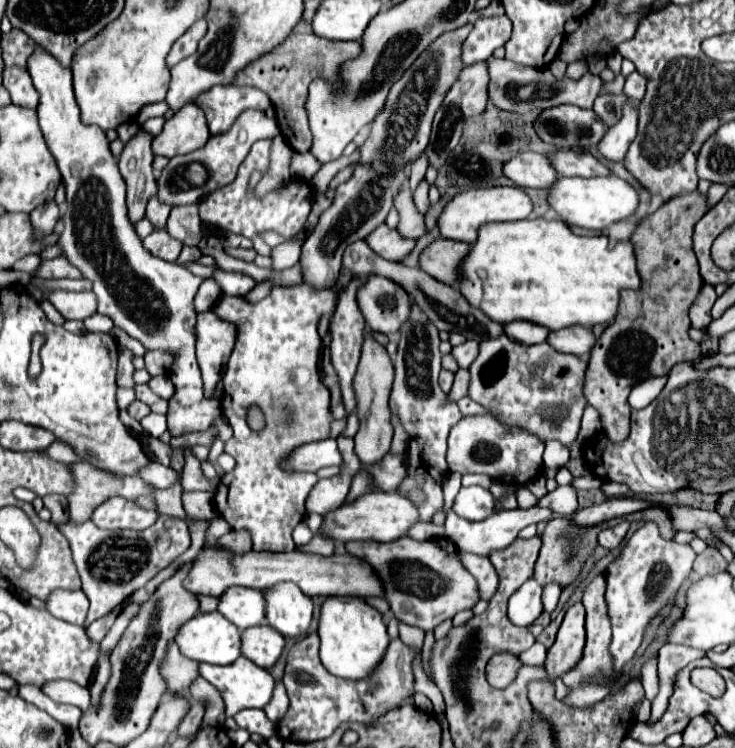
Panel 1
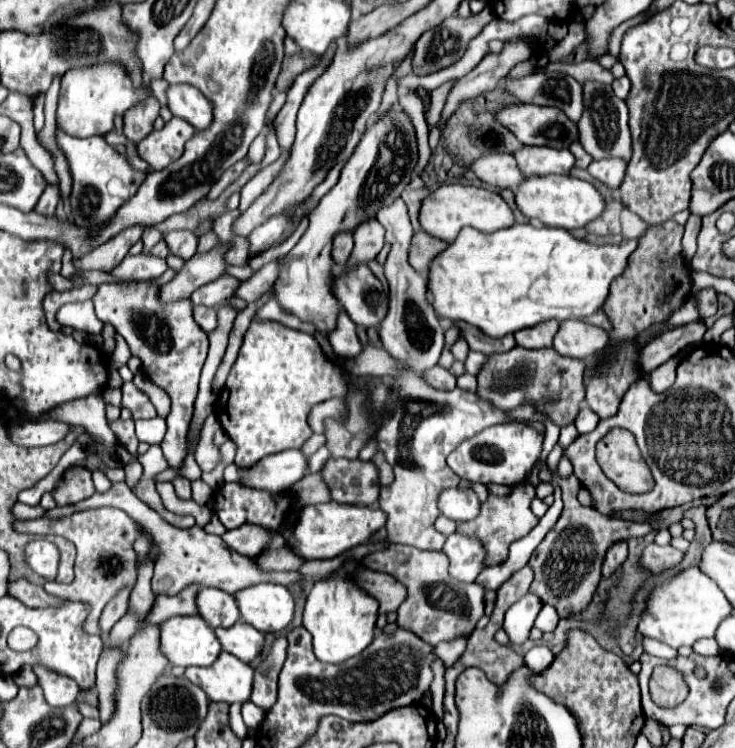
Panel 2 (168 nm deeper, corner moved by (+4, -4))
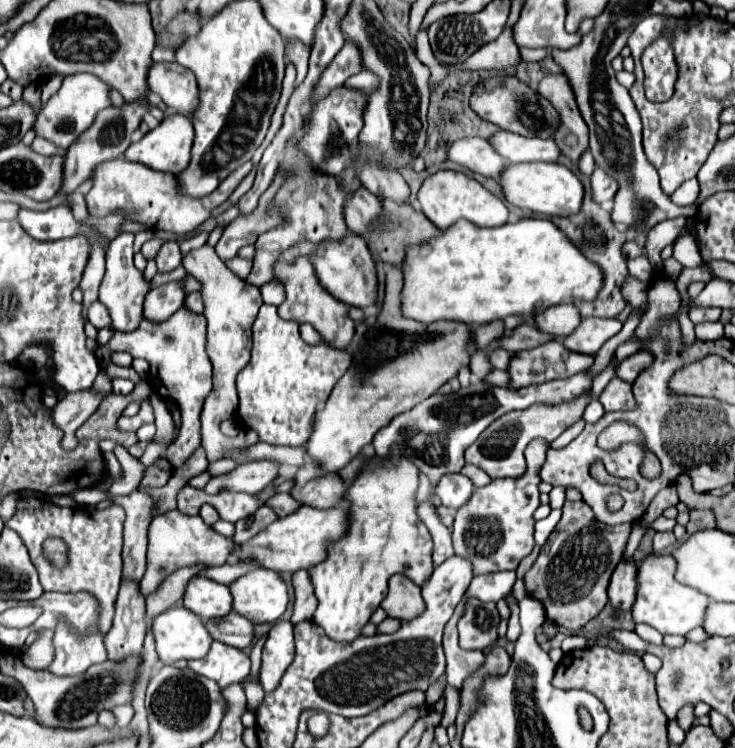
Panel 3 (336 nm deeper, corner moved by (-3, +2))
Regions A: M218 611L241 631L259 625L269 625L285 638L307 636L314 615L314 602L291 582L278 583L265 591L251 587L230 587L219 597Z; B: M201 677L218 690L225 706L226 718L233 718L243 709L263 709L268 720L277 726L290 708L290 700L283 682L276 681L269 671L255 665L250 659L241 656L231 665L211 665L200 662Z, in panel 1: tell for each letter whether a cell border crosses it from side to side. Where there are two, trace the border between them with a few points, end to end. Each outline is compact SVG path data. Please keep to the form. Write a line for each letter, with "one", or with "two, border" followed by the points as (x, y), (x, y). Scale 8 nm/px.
A: two, border (265, 591), (264, 618), (267, 623)
B: two, border (277, 681), (271, 698), (262, 708)

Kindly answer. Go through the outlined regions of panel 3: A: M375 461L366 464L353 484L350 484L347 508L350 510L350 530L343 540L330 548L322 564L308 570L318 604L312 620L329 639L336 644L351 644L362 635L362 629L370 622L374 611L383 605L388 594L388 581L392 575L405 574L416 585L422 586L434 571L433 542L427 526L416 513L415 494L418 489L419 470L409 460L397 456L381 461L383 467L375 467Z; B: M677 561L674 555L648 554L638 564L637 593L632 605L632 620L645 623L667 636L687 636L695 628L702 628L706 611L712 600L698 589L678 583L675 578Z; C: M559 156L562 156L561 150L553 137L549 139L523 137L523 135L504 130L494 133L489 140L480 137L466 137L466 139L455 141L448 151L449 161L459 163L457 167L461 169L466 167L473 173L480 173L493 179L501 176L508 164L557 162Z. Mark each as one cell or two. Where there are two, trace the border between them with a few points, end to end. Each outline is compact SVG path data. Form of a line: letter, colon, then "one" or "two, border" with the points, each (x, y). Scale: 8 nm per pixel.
A: one
B: one
C: two, border (488, 140), (498, 152), (508, 163)

